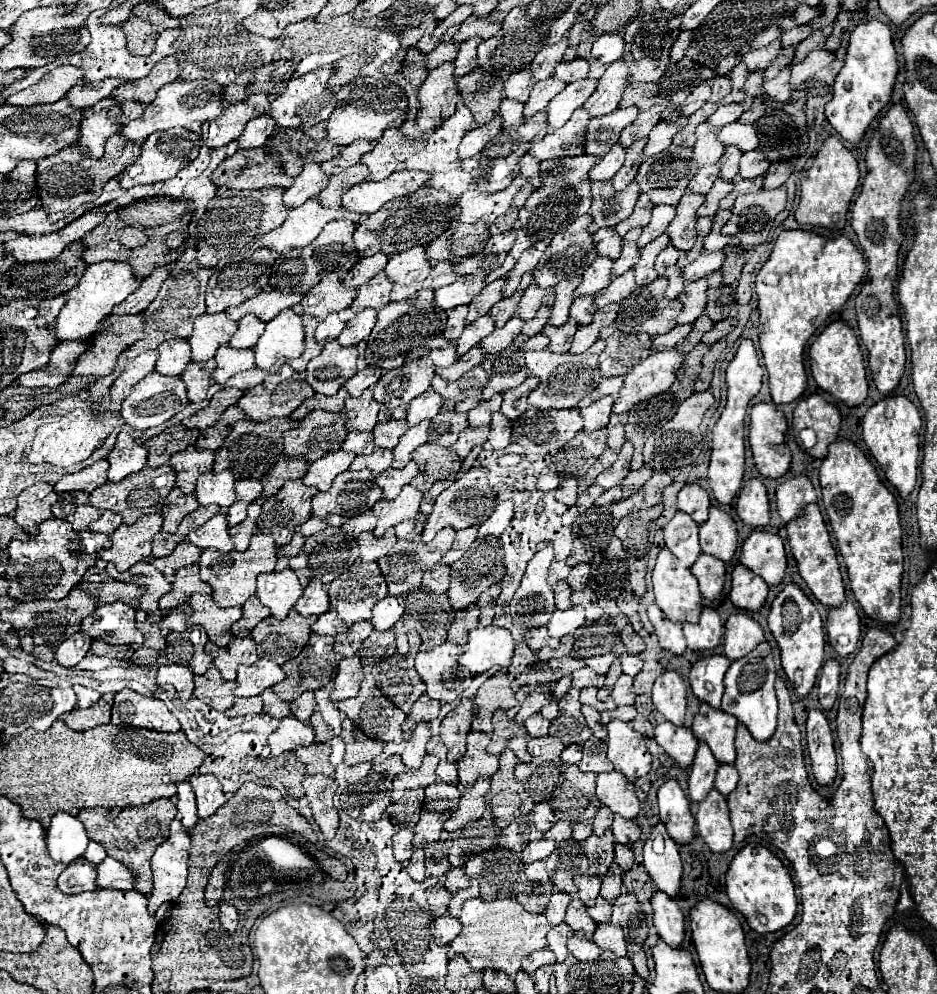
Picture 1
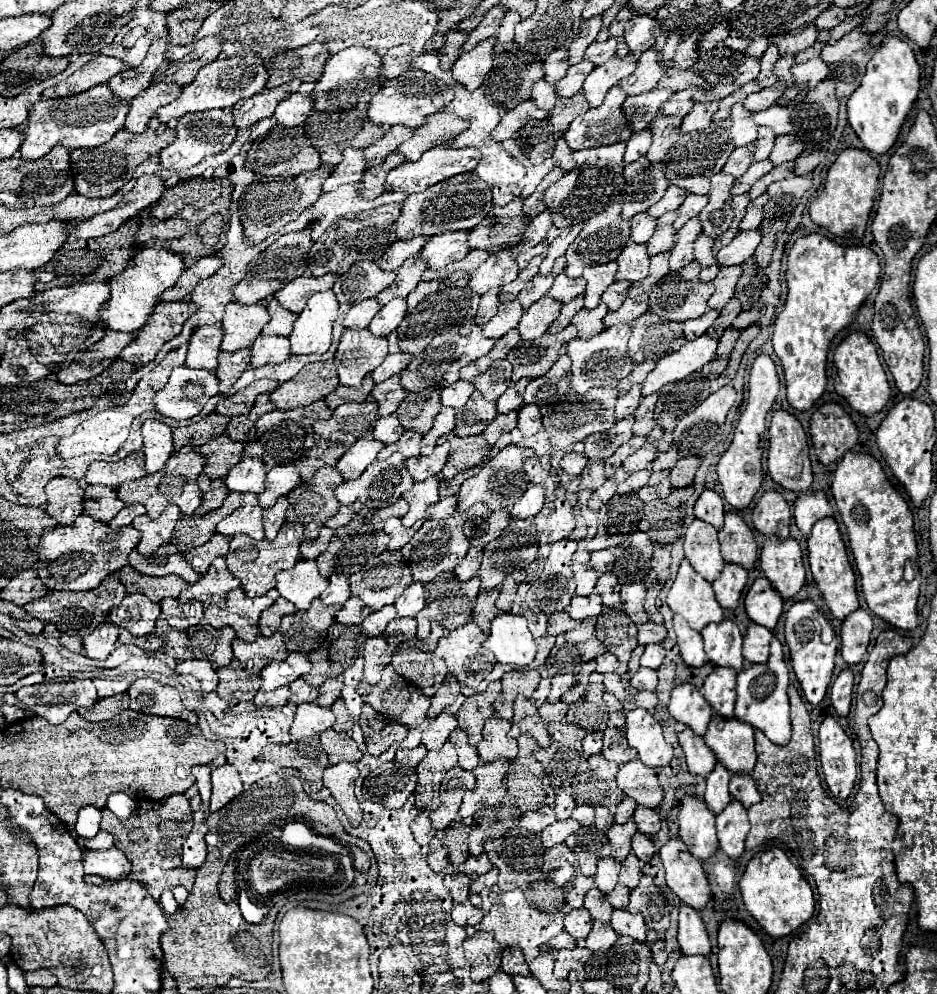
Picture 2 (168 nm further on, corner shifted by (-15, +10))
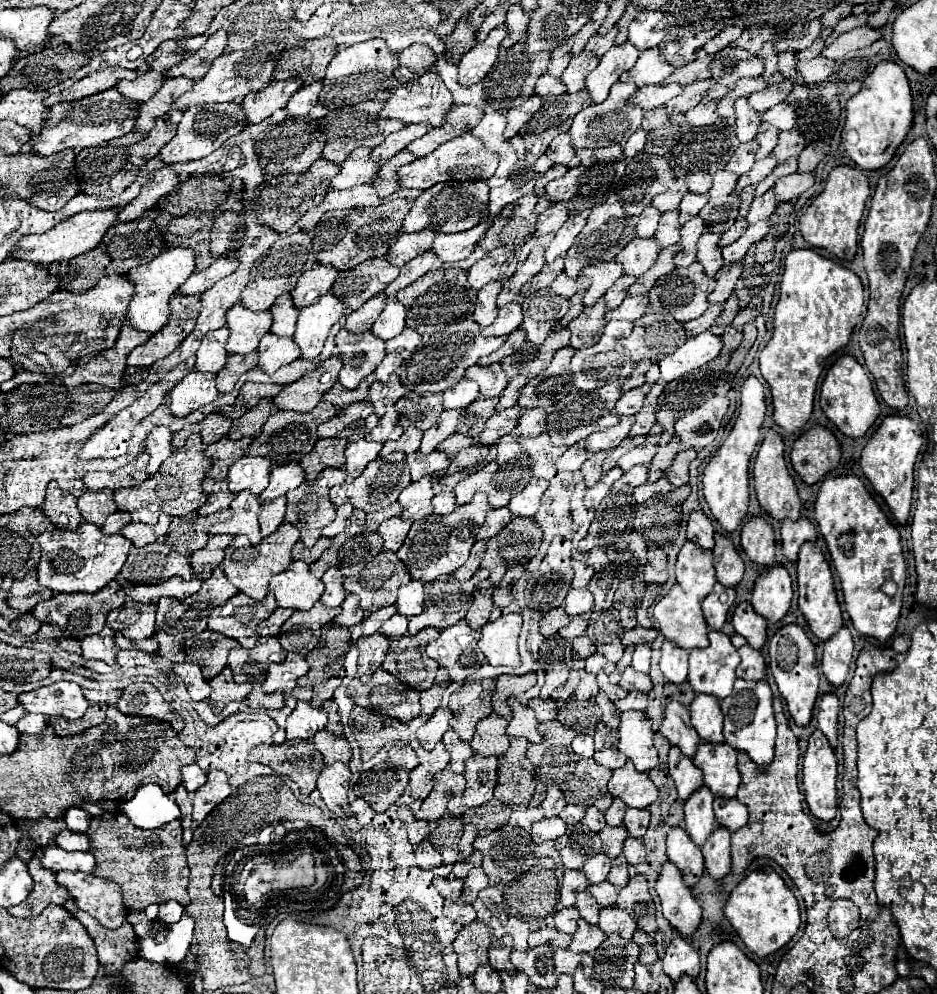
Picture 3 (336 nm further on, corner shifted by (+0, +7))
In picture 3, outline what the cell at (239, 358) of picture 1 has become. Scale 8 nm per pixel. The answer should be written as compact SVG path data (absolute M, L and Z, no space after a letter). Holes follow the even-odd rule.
M265 334L259 344L259 370L265 374L275 374L281 366L291 364L301 356L293 338L281 338L275 334Z

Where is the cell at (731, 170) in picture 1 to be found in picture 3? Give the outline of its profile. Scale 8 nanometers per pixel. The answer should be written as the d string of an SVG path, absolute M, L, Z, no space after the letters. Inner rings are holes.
M763 122L759 126L759 134L757 134L757 140L759 140L759 150L757 150L757 160L765 158L771 154L771 150L777 146L777 138L779 138L779 130L767 122Z

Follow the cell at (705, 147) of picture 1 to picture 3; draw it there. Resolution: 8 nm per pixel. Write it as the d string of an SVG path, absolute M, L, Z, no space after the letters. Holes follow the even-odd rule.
M739 98L735 102L735 114L737 114L737 128L735 134L741 142L749 142L751 138L757 136L757 128L761 124L761 114L755 112L749 104L747 98Z

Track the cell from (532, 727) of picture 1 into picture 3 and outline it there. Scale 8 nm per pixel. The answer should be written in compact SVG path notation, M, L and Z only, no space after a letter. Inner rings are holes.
M533 698L533 700L529 700L529 706L535 710L539 722L543 722L543 720L553 720L553 718L557 716L557 702L551 700L551 698L547 698L547 700L543 700L543 698Z

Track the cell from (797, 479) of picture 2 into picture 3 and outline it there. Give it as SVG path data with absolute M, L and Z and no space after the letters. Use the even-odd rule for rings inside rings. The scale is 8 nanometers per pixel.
M767 430L763 444L759 446L755 466L753 466L753 480L755 480L755 494L761 504L761 508L775 520L797 520L801 512L801 500L797 496L795 482L787 470L785 464L785 452L783 452L783 440L777 432Z

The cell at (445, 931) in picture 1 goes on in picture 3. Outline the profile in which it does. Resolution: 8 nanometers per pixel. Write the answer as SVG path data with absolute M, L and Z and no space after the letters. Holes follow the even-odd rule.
M447 902L445 904L445 916L459 922L459 924L471 924L477 918L477 912L471 904L461 904L461 902Z

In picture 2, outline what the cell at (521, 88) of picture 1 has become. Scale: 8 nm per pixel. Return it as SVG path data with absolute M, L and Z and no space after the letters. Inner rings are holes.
M558 49L554 53L550 53L544 63L542 63L542 69L544 69L544 81L548 83L556 83L568 69L568 61L566 61L566 49Z

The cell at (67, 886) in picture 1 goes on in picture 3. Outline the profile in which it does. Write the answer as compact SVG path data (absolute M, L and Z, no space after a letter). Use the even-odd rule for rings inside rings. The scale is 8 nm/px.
M59 872L57 884L75 900L77 908L99 920L105 928L119 928L129 910L123 902L123 890L105 878L81 872Z

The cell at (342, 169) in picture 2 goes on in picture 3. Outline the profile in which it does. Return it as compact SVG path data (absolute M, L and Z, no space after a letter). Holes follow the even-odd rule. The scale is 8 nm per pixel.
M355 148L353 154L341 164L341 174L333 178L331 188L353 188L359 184L367 184L375 178L375 174L379 172L381 164L373 162L369 158L371 150L369 148Z

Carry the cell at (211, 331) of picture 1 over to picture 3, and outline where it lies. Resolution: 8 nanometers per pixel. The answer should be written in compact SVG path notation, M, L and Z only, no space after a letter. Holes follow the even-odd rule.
M237 304L229 310L227 314L227 328L231 330L231 336L229 336L229 352L231 354L249 354L253 350L257 350L259 346L259 340L269 332L273 324L273 316L269 312L253 312L249 308L245 308L243 304Z

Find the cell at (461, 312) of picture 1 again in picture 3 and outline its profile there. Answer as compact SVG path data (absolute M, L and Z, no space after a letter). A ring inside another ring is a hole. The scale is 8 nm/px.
M489 282L485 288L479 290L475 312L473 312L475 322L479 322L481 326L493 324L493 320L497 318L497 312L499 312L495 300L501 290L503 290L503 282Z

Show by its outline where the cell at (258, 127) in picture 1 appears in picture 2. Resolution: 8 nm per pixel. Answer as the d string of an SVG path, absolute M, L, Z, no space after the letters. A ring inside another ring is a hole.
M294 93L288 99L284 99L282 103L278 103L276 107L276 121L282 127L294 127L304 123L304 119L308 117L308 113L312 111L312 101L306 93Z

